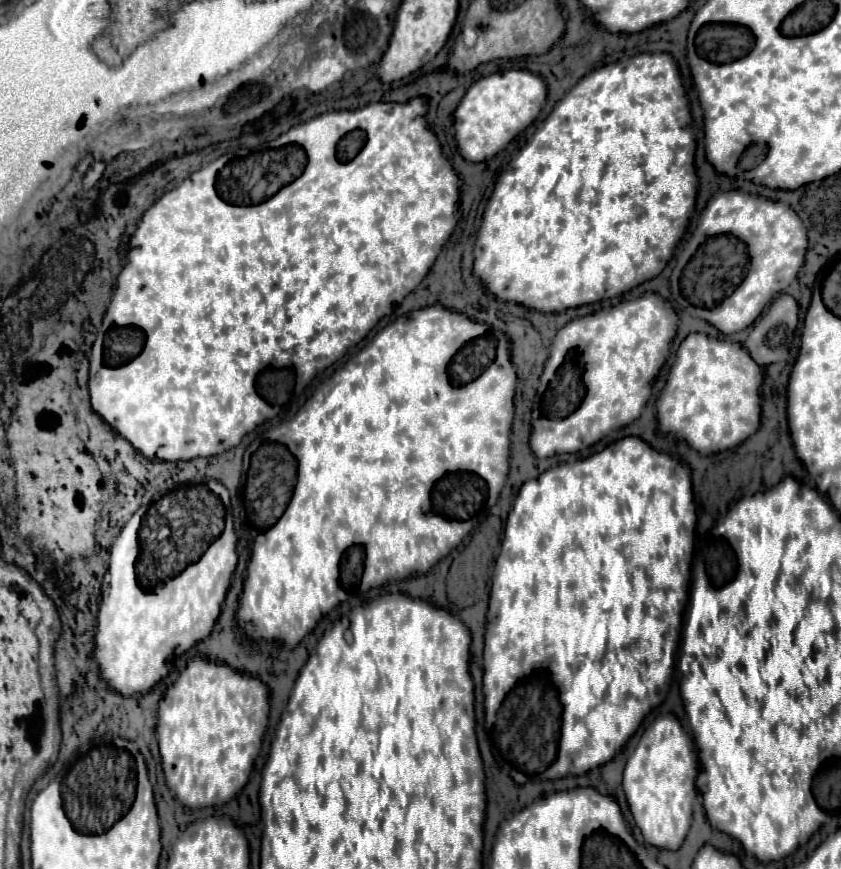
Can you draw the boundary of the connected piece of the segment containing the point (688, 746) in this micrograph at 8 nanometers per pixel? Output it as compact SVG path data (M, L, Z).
M674 715L658 717L644 733L624 767L622 789L634 817L636 827L642 831L646 843L676 851L680 849L692 821L692 803L696 797L696 773L698 759L690 735L684 733L682 725Z

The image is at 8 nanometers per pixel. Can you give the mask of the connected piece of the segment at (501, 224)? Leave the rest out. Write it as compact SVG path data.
M642 53L626 61L596 69L574 85L564 99L552 109L552 113L536 129L531 141L510 161L508 169L498 177L490 203L486 205L486 219L482 219L478 229L478 241L474 245L474 267L472 273L500 297L500 301L516 301L526 309L540 313L562 313L566 309L592 305L604 299L618 297L644 281L656 277L672 257L674 247L678 245L688 219L694 211L696 201L696 173L694 173L694 135L690 127L690 109L684 97L680 73L674 59L668 53Z

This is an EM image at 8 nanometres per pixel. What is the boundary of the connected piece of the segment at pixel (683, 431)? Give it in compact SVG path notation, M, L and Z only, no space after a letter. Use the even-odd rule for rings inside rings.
M700 333L688 335L676 353L676 361L668 373L666 387L662 389L656 401L656 417L658 429L664 435L674 435L680 441L686 441L690 449L698 451L700 455L720 453L726 449L736 447L752 433L756 433L760 425L760 395L758 389L762 385L762 367L758 367L752 357L742 349L738 343L710 339Z

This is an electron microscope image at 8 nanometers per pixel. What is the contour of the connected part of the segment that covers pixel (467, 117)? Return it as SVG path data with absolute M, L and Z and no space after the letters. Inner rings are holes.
M510 69L476 81L454 111L454 139L460 155L470 163L482 163L494 157L538 117L544 101L546 85L530 71Z

